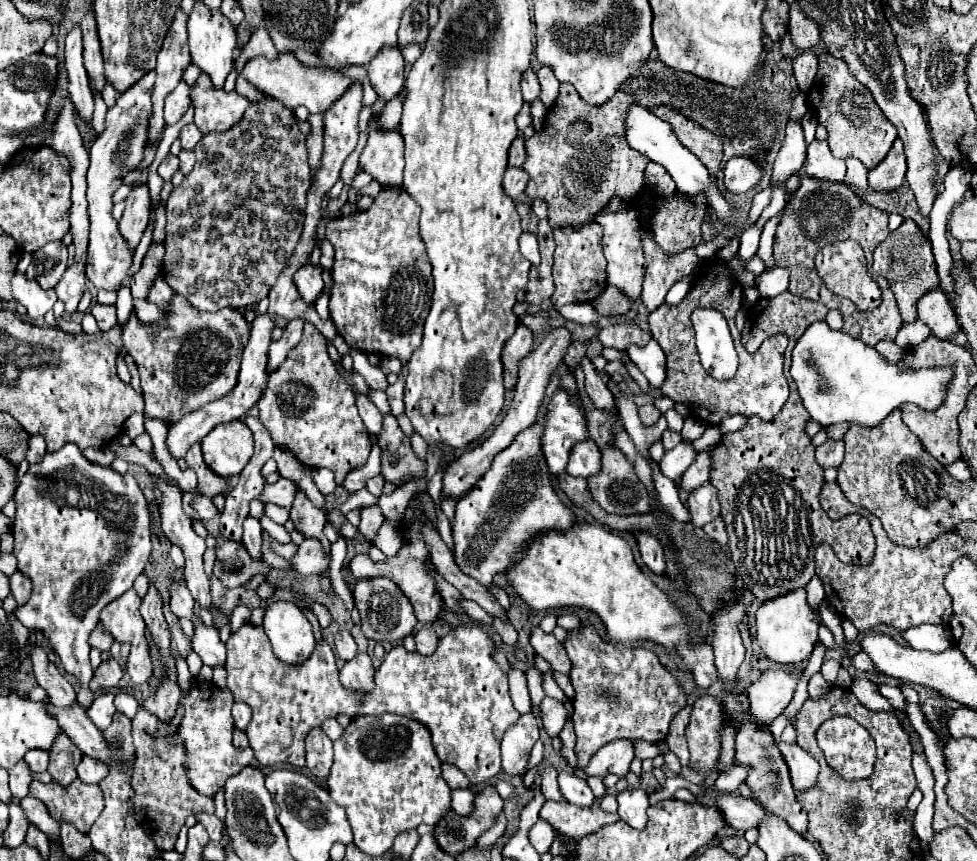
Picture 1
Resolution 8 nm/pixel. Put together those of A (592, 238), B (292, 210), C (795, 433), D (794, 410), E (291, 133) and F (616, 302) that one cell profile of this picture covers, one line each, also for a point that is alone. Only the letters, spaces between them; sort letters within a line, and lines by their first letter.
A
B E
C D
F

